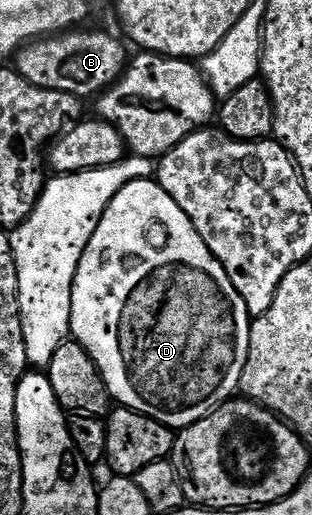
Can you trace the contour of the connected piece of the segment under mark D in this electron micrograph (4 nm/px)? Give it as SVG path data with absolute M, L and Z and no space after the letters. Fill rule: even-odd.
M153 178L128 182L121 191L107 204L103 216L99 220L99 228L95 228L95 236L91 236L91 244L83 252L79 260L79 268L75 272L75 284L71 292L71 324L72 337L89 353L91 360L99 368L105 386L109 389L109 397L124 409L134 410L143 416L151 416L170 428L184 428L205 418L217 406L230 401L238 393L243 376L243 368L247 364L247 356L251 349L249 327L251 319L247 312L247 304L243 304L243 296L235 292L227 272L215 260L215 256L207 248L203 236L191 224L187 212L167 196L160 182Z

